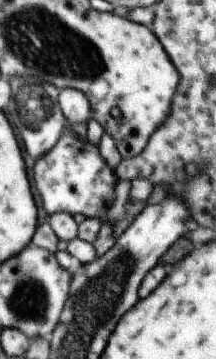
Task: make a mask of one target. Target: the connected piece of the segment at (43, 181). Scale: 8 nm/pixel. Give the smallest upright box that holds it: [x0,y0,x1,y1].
[34,128,118,223]

